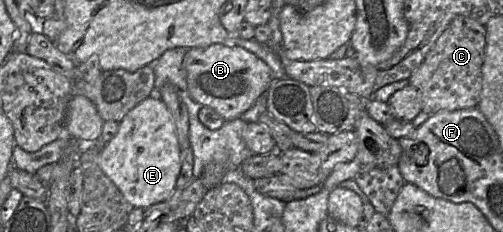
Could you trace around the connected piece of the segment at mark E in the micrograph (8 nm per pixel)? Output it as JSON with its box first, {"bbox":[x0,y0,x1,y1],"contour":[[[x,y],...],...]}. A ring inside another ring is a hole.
{"bbox":[99,94,181,209],"contour":[[[160,94],[143,100],[119,122],[117,134],[100,150],[99,166],[134,208],[147,209],[171,196],[181,170],[181,148],[173,116]]]}

